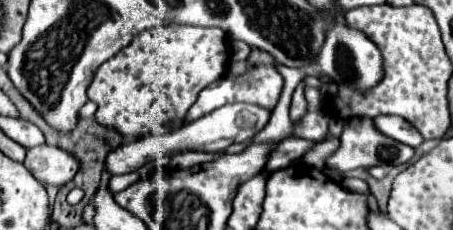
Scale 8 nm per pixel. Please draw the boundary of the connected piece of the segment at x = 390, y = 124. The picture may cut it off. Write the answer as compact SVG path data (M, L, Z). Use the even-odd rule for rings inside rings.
M386 114L386 116L372 118L372 122L388 138L394 138L394 140L398 140L402 144L412 146L412 148L416 148L416 146L420 146L424 142L422 136L418 134L418 130L414 130L414 126L410 126L410 122L398 118L398 116L388 116Z

